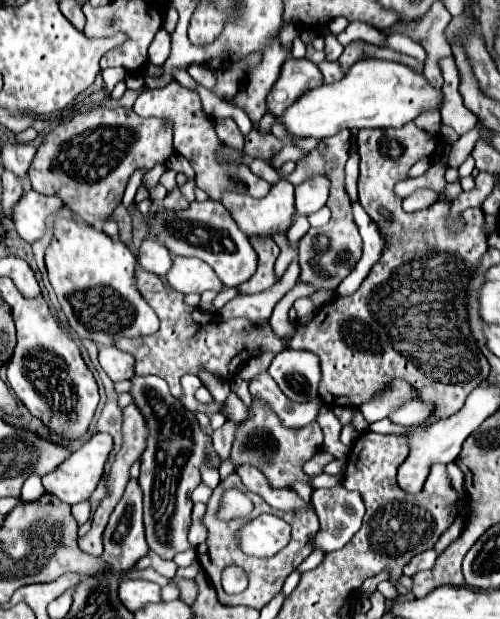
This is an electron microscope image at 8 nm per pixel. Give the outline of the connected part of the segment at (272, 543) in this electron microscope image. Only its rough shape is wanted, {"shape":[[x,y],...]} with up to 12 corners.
{"shape":[[263,513],[237,533],[241,551],[273,557],[291,539],[291,527]]}

